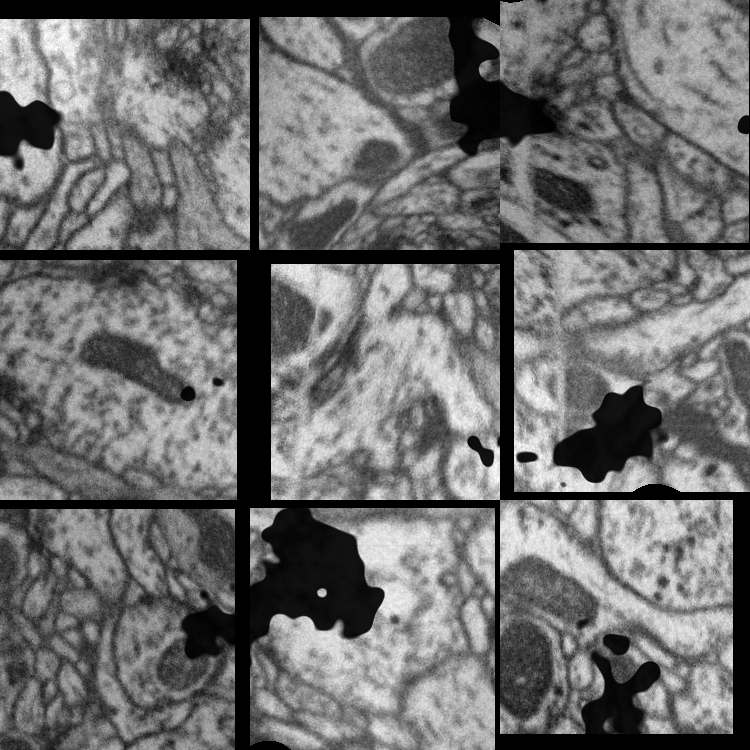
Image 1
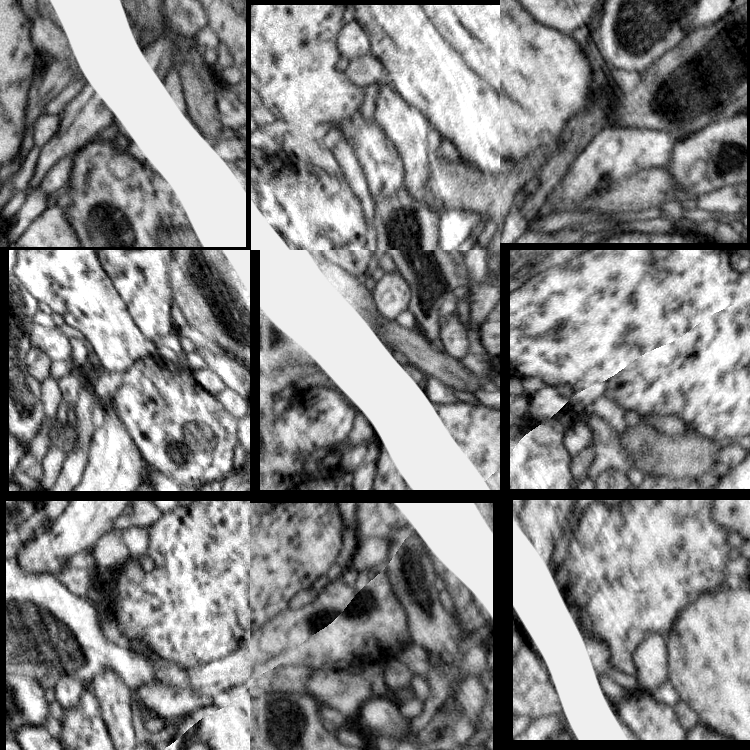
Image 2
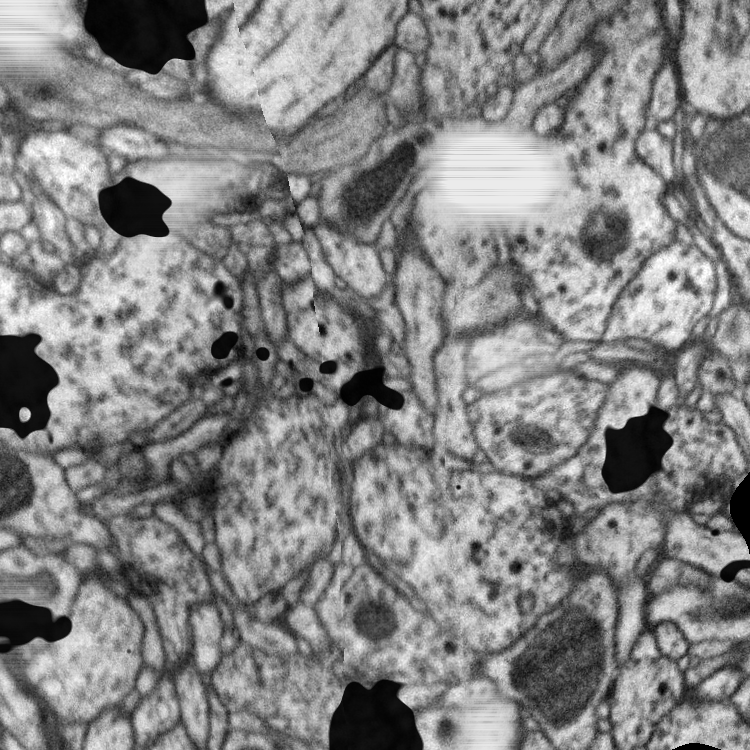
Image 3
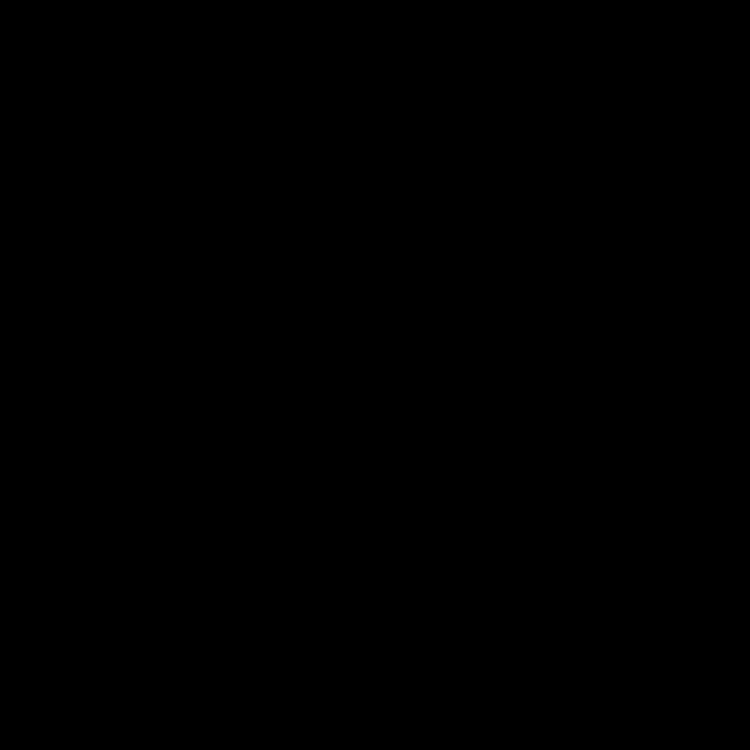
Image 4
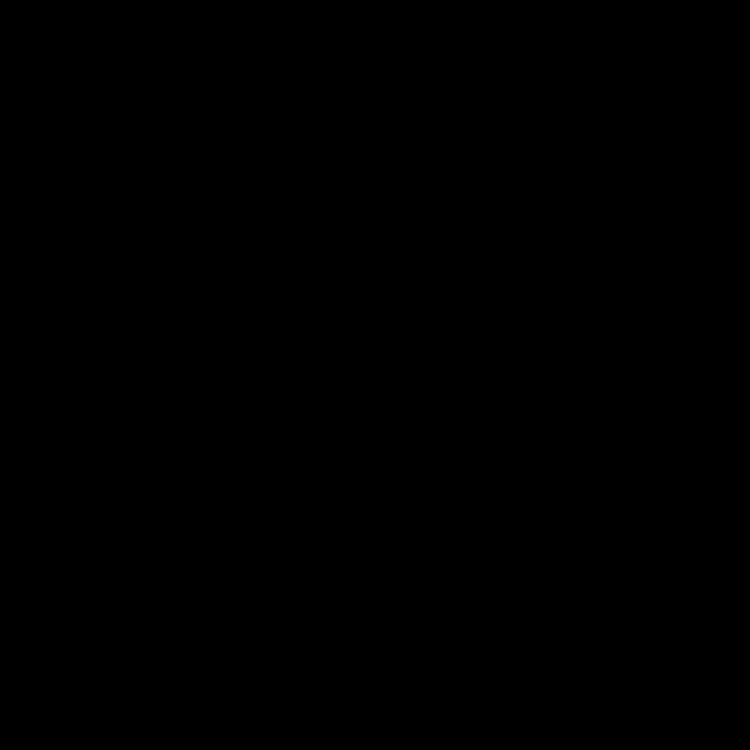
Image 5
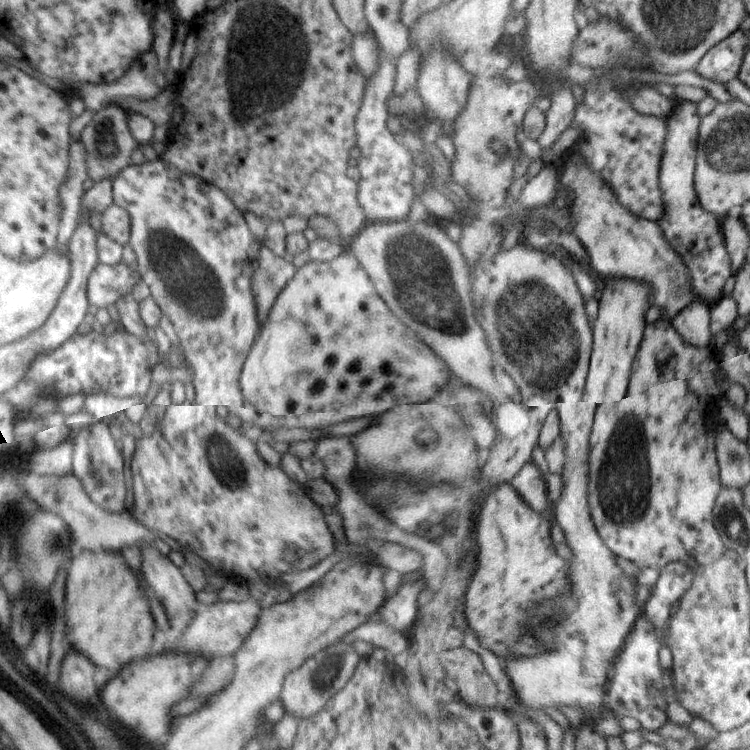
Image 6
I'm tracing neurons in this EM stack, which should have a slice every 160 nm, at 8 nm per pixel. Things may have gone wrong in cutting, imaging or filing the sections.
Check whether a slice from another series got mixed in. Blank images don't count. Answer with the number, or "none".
none

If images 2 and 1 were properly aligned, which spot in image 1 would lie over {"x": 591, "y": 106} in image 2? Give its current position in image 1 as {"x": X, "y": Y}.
{"x": 338, "y": 136}

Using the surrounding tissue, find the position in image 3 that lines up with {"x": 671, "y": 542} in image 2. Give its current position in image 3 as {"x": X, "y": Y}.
{"x": 125, "y": 557}

